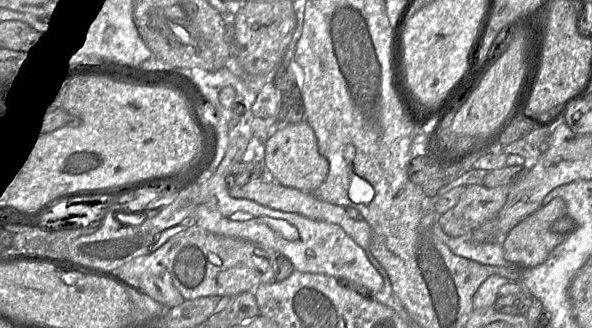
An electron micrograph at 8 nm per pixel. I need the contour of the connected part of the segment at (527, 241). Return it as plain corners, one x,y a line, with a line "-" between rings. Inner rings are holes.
554,198
547,205
541,206
508,233
503,242
504,258
508,263
521,268
533,268
542,264
553,249
567,237
551,231
552,223
567,214
568,209
562,198

